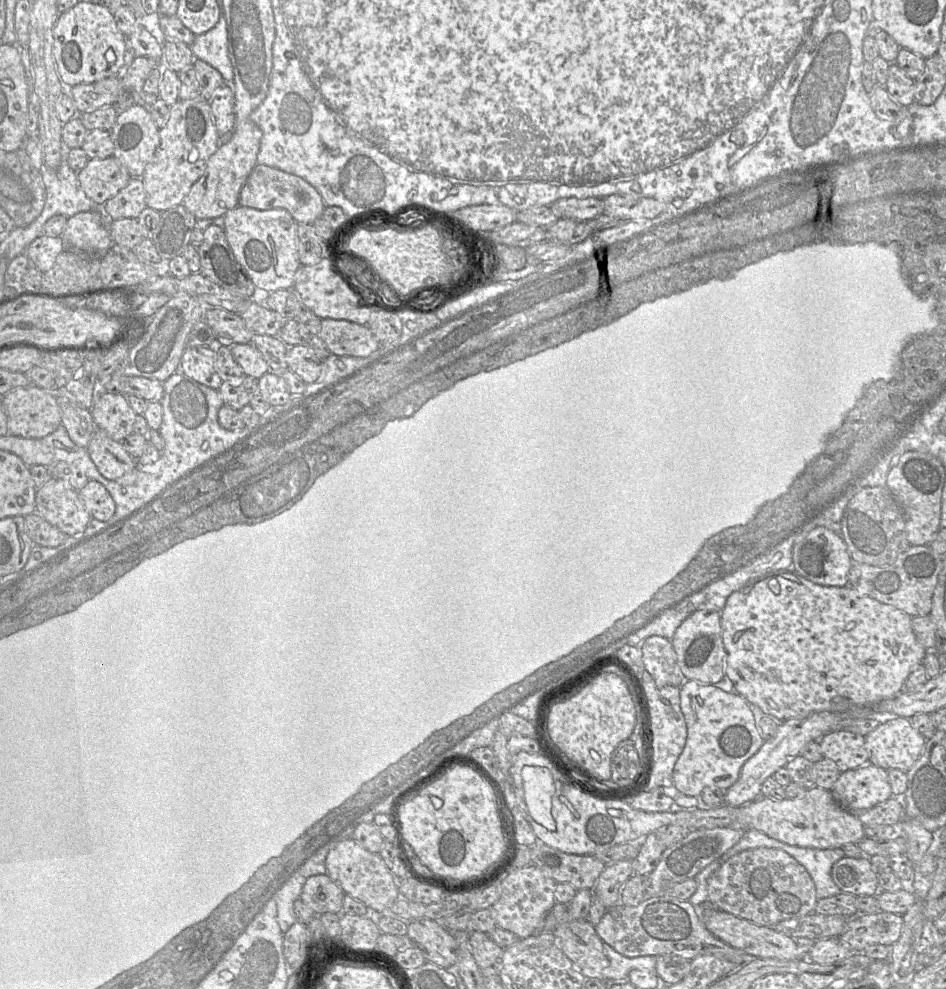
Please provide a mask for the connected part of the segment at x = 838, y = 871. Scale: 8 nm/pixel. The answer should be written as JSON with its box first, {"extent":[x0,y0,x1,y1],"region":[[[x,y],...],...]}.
{"extent":[831,857,880,896],"region":[[[843,857],[831,868],[834,883],[844,893],[854,896],[876,896],[880,892],[878,873],[869,858]]]}

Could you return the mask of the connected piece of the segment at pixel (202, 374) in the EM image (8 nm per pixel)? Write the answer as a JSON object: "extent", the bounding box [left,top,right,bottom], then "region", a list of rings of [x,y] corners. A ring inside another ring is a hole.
{"extent":[179,347,223,390],"region":[[[186,347],[179,369],[188,378],[214,390],[223,382],[215,369],[215,353],[208,347]]]}

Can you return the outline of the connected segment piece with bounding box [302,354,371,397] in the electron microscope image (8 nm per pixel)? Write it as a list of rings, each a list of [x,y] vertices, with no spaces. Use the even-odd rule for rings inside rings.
[[[330,354],[322,360],[321,372],[317,380],[304,385],[303,396],[310,397],[317,394],[369,364],[369,361],[371,358]]]

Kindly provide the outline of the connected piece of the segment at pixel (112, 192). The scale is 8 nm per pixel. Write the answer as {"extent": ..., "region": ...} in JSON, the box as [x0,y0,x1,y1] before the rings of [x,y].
{"extent":[77,156,131,205],"region":[[[114,156],[103,159],[90,159],[86,166],[77,172],[77,177],[83,191],[95,205],[103,205],[116,196],[131,179],[127,169]]]}

